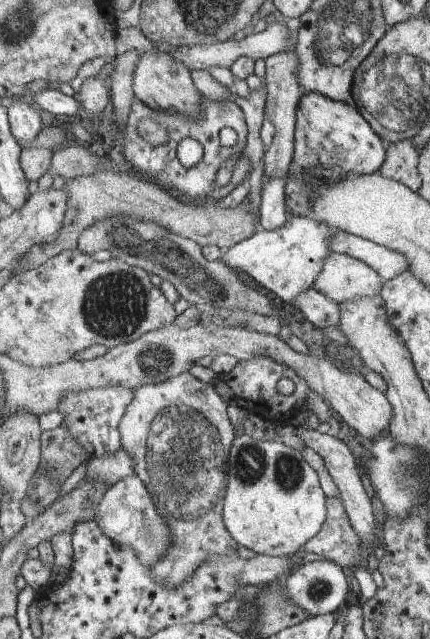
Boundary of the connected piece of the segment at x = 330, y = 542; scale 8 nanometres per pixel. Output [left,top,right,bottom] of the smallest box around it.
[301,496,367,578]

